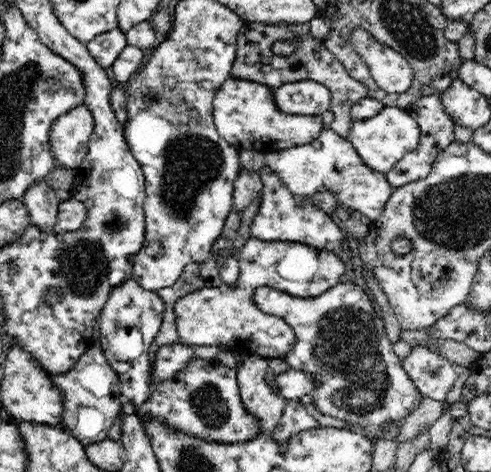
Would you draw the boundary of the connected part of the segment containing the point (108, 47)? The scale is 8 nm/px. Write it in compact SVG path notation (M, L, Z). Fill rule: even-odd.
M117 27L107 33L96 35L86 43L86 46L95 61L108 68L120 56L127 44L125 34Z

